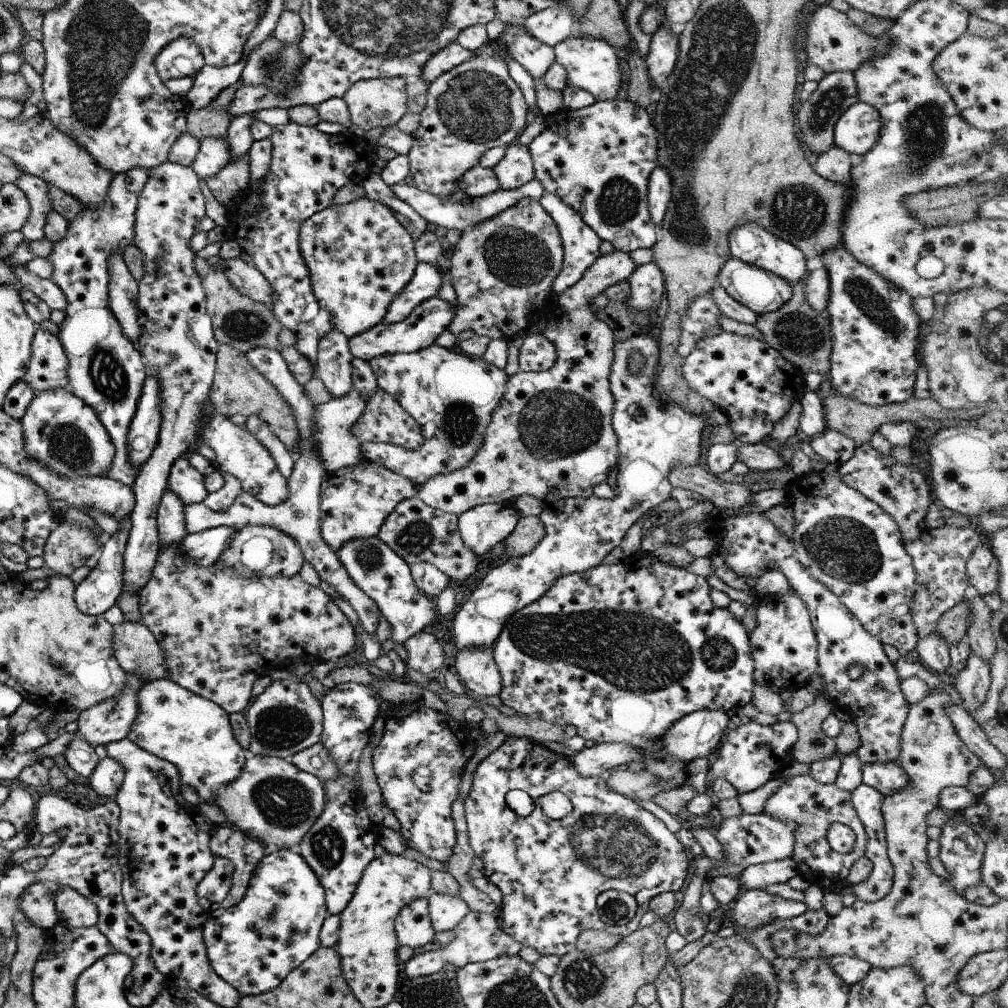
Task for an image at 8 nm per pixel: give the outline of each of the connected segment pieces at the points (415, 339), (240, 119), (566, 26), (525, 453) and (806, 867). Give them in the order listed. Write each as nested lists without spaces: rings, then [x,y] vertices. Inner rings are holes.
[[[441,297],[428,298],[409,313],[401,322],[385,324],[377,323],[361,334],[347,339],[349,352],[353,357],[367,361],[372,358],[395,353],[414,353],[431,346],[436,338],[448,330],[449,323],[455,316],[455,308]]]
[[[254,113],[239,115],[230,120],[224,136],[230,162],[245,157],[250,151],[249,146],[253,141],[250,135],[250,124],[253,121],[255,121]]]
[[[546,8],[528,16],[522,22],[522,30],[553,48],[558,42],[571,36],[574,16],[566,9]]]
[[[613,249],[597,258],[583,276],[557,297],[554,310],[547,317],[542,335],[555,348],[555,362],[544,371],[517,371],[506,380],[505,392],[492,412],[484,441],[473,458],[459,470],[437,475],[417,486],[416,496],[427,506],[446,513],[460,515],[483,503],[511,503],[521,495],[538,498],[543,504],[550,500],[586,499],[592,488],[605,482],[618,461],[617,439],[610,425],[613,397],[608,376],[613,360],[614,338],[612,330],[596,317],[593,297],[611,285],[627,281],[636,264],[628,253]]]
[[[795,775],[770,795],[761,813],[773,815],[782,821],[794,822],[794,848],[790,857],[794,860],[797,873],[803,877],[803,880],[823,890],[833,890],[829,888],[829,884],[837,884],[835,890],[843,892],[839,891],[839,888],[844,890],[847,886],[843,884],[843,880],[853,861],[864,856],[866,843],[864,826],[853,808],[850,793],[839,790],[834,783],[821,784],[809,775]],[[833,822],[846,824],[853,830],[855,840],[850,852],[841,854],[828,847],[825,831]]]

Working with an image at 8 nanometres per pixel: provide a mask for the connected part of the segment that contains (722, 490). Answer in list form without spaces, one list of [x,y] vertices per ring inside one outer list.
[[[702,463],[688,467],[677,465],[668,474],[672,488],[679,486],[701,494],[717,509],[738,509],[750,501],[751,492],[743,485],[720,481]]]

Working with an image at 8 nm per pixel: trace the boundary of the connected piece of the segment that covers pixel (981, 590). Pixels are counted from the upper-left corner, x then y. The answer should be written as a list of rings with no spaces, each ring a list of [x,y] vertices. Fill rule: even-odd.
[[[982,540],[969,555],[965,563],[968,584],[977,590],[980,596],[988,595],[998,585],[998,564],[996,556],[987,540]]]

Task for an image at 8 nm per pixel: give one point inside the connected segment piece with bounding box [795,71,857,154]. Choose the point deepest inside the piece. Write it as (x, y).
(835, 92)

